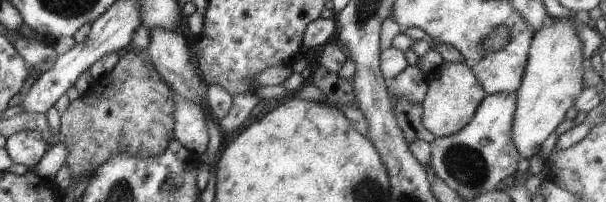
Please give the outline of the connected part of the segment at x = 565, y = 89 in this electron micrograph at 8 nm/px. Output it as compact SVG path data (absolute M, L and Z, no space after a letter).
M555 18L535 33L523 83L514 93L516 111L512 121L511 137L520 158L530 160L537 155L547 138L565 119L569 109L575 105L585 89L583 61L585 59L582 57L581 43L569 21Z

